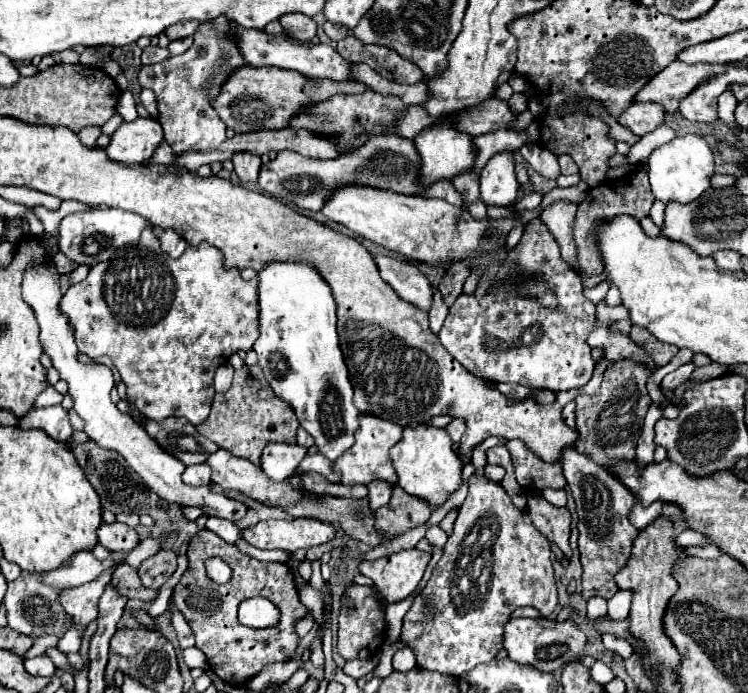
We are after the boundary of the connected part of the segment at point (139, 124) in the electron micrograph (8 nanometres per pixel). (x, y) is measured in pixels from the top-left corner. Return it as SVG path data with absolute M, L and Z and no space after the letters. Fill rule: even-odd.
M136 117L130 123L122 123L110 137L106 155L120 163L144 163L150 161L156 147L162 143L164 133L156 119Z

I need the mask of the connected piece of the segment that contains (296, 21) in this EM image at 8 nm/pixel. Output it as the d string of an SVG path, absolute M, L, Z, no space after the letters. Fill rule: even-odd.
M290 13L290 15L282 15L280 17L280 25L284 29L284 33L296 41L310 41L316 35L316 21L308 15L302 13Z

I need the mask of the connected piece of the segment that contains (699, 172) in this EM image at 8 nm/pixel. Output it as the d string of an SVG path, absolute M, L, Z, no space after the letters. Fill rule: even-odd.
M684 135L652 151L648 159L650 167L650 187L658 201L662 203L692 203L702 193L710 189L710 177L714 175L714 153L708 143L698 135Z

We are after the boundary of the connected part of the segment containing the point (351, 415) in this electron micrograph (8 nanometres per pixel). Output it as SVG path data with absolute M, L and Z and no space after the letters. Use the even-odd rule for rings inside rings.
M302 263L268 265L262 273L258 273L258 279L260 279L260 337L254 343L254 351L260 359L264 377L274 389L276 397L286 401L294 409L302 429L314 437L318 453L322 453L330 461L336 461L354 445L354 433L360 425L358 423L360 413L352 403L352 385L338 343L336 305L330 287L326 285L326 281L322 281L322 277L318 277L312 265Z

